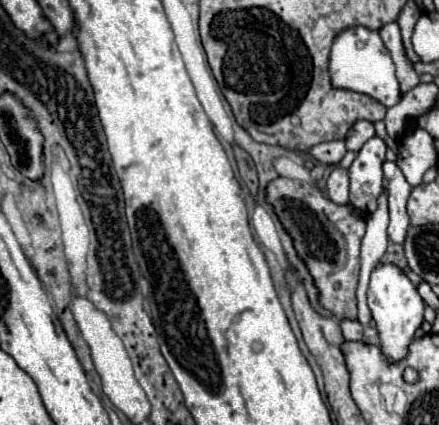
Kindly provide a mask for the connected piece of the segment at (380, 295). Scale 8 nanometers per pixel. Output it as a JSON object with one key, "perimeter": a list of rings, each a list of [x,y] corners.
{"perimeter":[[[379,264],[371,272],[371,284],[367,290],[367,302],[373,312],[375,326],[379,330],[379,346],[381,352],[387,356],[387,360],[397,362],[403,356],[407,356],[407,346],[411,344],[415,330],[423,322],[423,300],[417,292],[417,288],[411,284],[411,280],[405,276],[405,272],[395,264]]]}

